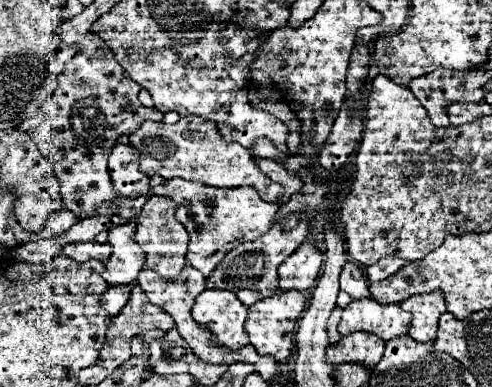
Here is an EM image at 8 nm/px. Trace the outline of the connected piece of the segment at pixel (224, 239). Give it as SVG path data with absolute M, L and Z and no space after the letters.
M174 179L152 187L152 193L172 197L176 201L176 219L190 235L186 259L204 275L216 269L216 265L234 245L254 241L256 237L268 233L278 211L276 203L262 201L254 189L208 189L208 185L196 181Z

